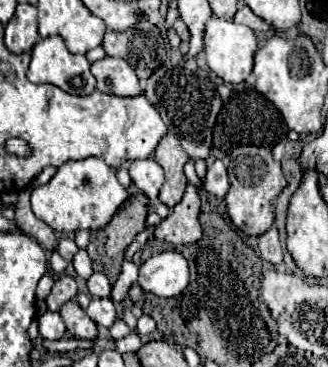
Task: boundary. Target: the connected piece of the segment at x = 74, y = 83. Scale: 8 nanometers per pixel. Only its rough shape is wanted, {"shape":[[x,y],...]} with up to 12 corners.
{"shape":[[61,36],[37,42],[27,78],[77,96],[95,90],[83,54]]}

